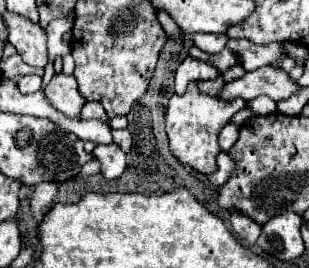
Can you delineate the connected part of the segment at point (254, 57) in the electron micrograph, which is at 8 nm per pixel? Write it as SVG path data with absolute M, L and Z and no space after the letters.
M231 39L227 47L239 55L245 71L253 71L265 65L279 63L287 55L283 41L275 41L267 45L253 45L247 39Z

